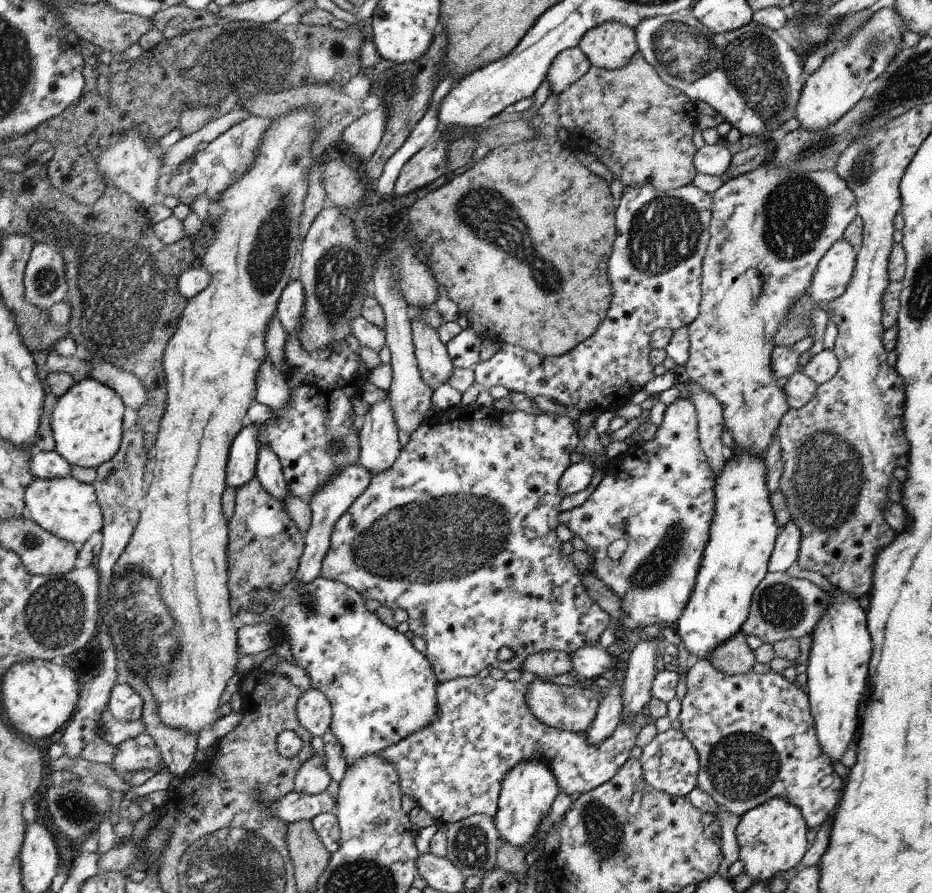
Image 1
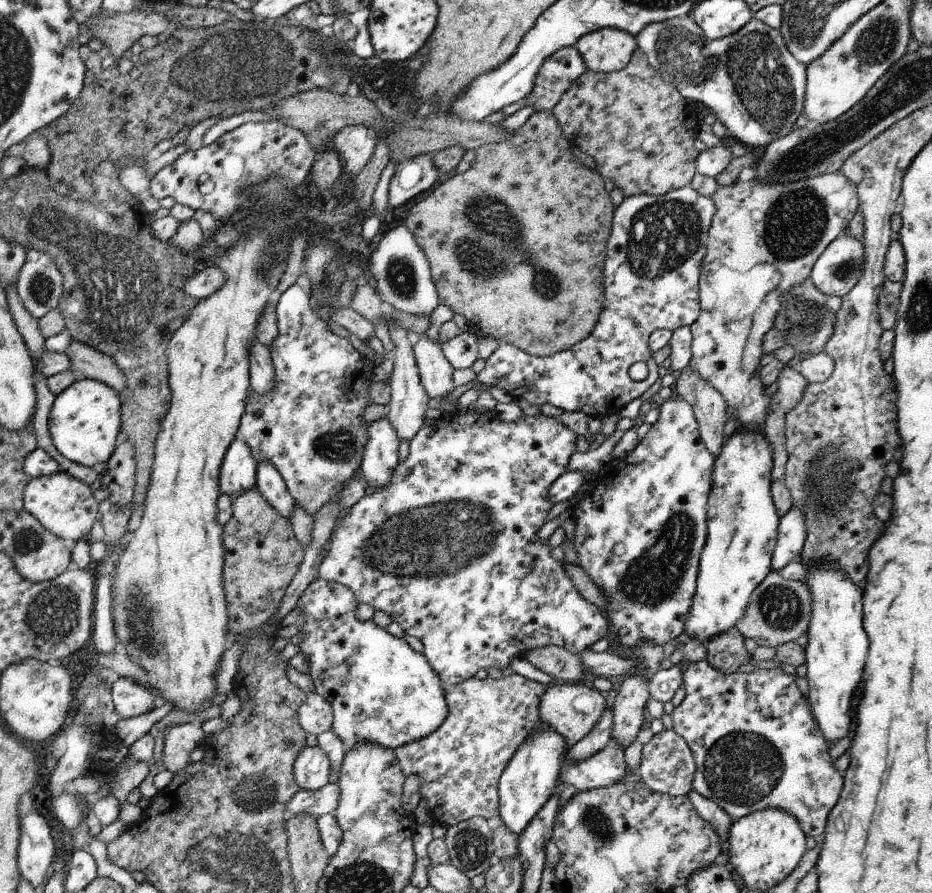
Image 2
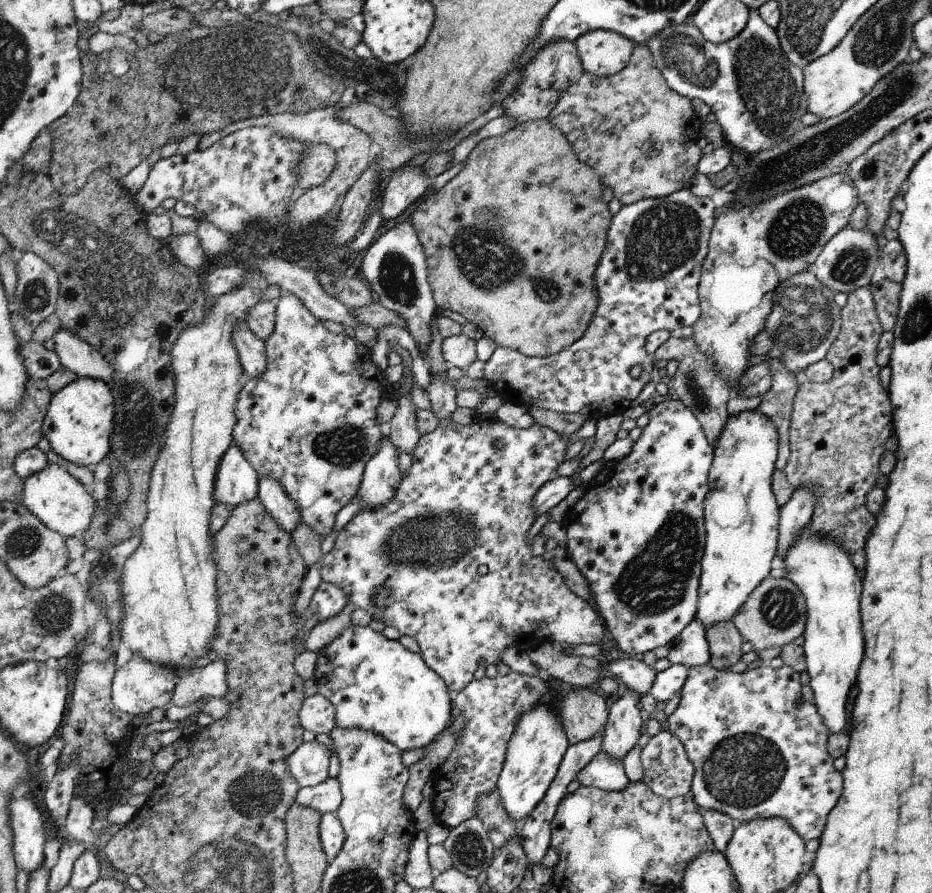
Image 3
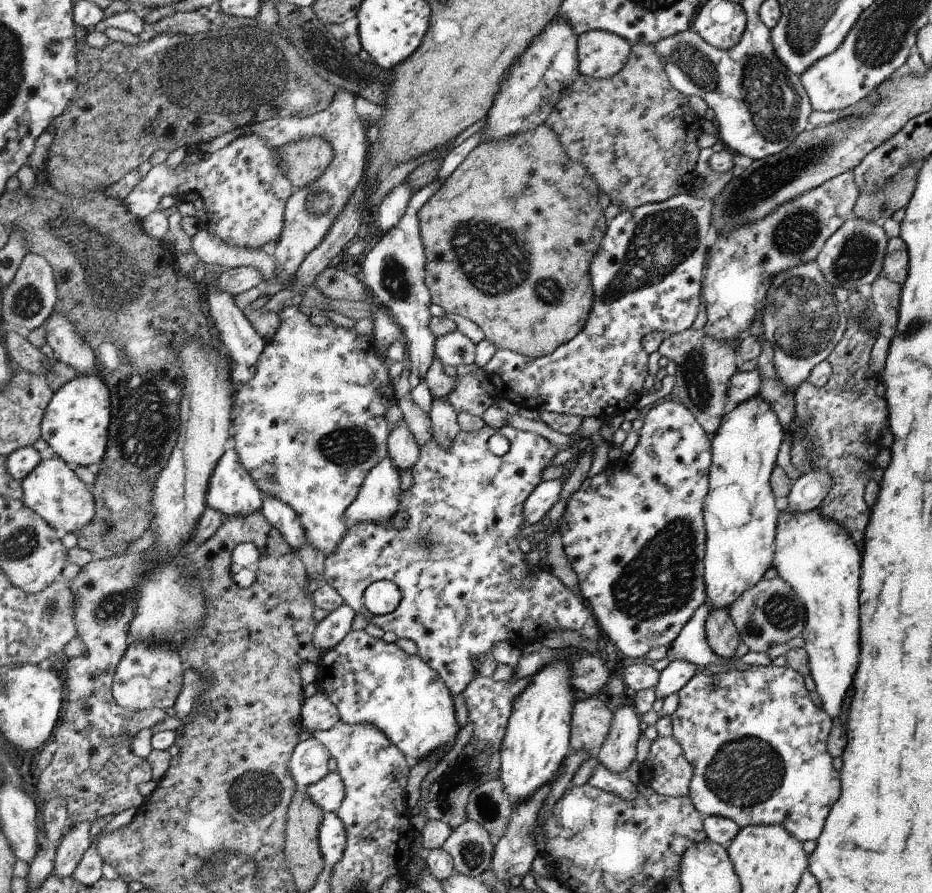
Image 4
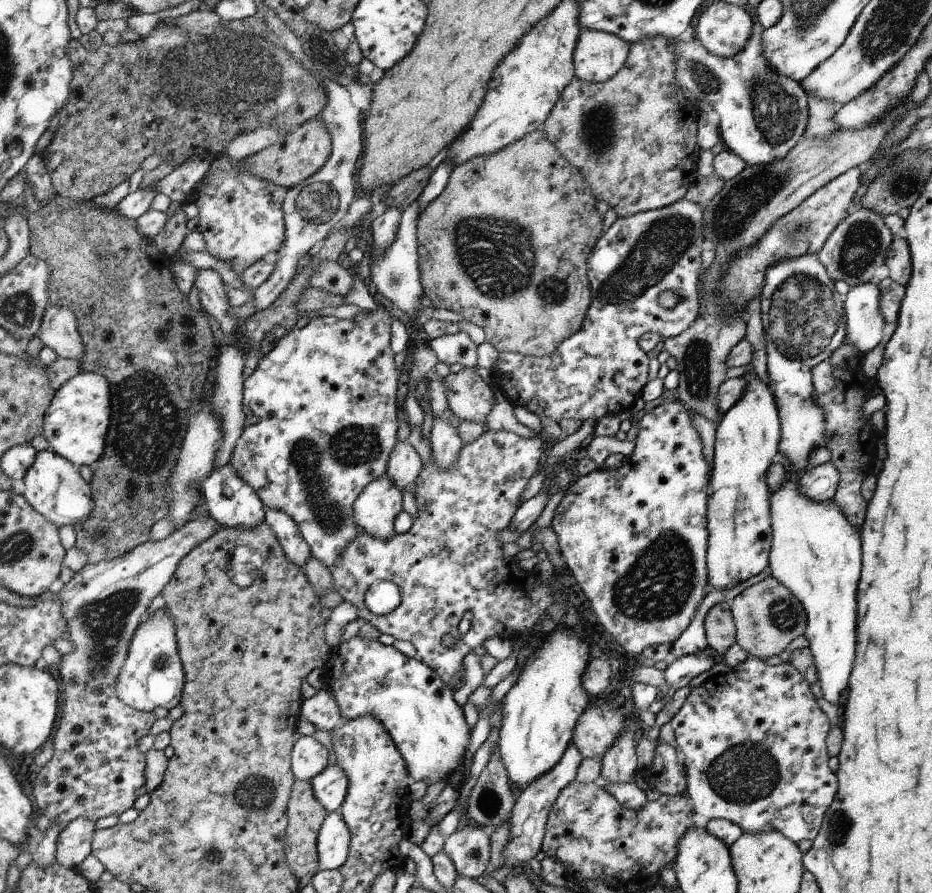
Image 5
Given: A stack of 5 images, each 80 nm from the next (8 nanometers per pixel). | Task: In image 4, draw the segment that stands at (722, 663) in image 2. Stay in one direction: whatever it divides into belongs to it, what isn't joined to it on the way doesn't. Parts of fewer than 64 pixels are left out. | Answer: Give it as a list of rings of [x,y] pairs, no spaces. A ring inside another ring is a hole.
[[[720,607],[710,611],[705,622],[705,631],[710,648],[719,657],[733,660],[741,636],[729,615],[729,609]]]

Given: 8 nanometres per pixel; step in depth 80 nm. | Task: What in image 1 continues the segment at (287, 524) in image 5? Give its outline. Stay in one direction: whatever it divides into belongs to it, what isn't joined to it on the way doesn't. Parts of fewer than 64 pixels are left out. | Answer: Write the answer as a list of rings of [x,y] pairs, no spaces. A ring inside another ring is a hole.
[[[262,445],[257,460],[256,478],[272,496],[284,502],[289,495],[289,486],[285,481],[278,457],[267,446]]]

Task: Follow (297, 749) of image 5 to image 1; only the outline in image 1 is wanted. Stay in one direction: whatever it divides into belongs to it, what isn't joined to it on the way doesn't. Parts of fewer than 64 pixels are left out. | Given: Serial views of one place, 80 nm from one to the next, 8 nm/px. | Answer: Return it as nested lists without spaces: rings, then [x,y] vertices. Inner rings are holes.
[[[315,752],[312,758],[306,759],[304,766],[298,770],[295,790],[311,795],[326,791],[331,778],[326,771],[325,761],[325,757]]]

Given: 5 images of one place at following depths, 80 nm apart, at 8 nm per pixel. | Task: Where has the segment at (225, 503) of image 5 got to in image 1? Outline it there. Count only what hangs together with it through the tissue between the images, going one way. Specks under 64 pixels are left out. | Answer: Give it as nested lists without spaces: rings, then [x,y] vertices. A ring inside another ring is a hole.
[[[248,422],[233,440],[226,468],[228,488],[232,487],[237,490],[238,487],[244,486],[256,476],[257,456],[260,454],[258,433],[259,426]]]

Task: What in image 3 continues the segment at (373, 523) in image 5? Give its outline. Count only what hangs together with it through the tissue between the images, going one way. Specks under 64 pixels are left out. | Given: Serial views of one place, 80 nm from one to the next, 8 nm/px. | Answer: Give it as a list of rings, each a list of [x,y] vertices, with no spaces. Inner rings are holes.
[[[383,437],[381,440],[381,448],[377,450],[377,454],[369,460],[368,466],[365,468],[364,478],[361,480],[360,490],[357,492],[356,498],[353,498],[342,510],[336,514],[334,519],[334,532],[322,540],[320,551],[326,556],[331,556],[334,551],[335,539],[340,530],[342,530],[348,522],[350,522],[359,512],[362,512],[366,507],[372,509],[386,506],[391,499],[394,498],[400,481],[403,479],[400,470],[398,469],[398,453],[395,446],[389,441],[389,438]]]

